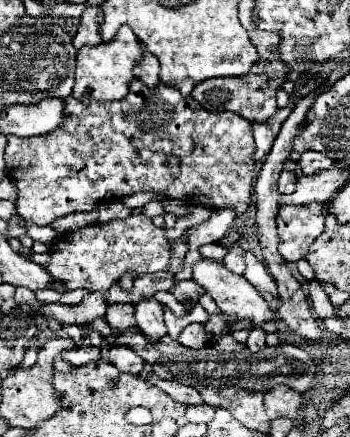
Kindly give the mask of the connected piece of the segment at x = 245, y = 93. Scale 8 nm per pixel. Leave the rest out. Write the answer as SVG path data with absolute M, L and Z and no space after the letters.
M256 27L250 29L250 41L256 47L260 59L258 59L258 67L254 67L246 77L220 77L220 79L210 79L210 81L202 81L192 89L192 97L206 109L206 111L232 111L252 123L260 123L270 119L276 111L276 91L282 87L284 77L288 73L288 69L282 65L280 55L274 53L278 51L278 43L280 37L276 33L266 33L260 31Z

